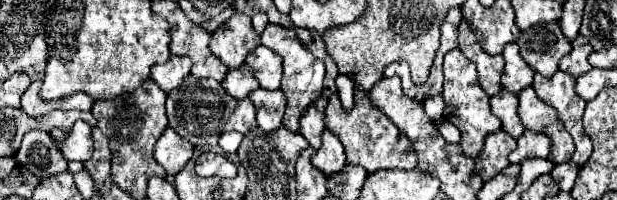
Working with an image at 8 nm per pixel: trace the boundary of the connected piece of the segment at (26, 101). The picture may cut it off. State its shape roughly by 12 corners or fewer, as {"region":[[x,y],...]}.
{"region":[[39,80],[21,96],[21,108],[41,116],[57,108],[57,102],[39,98]]}

